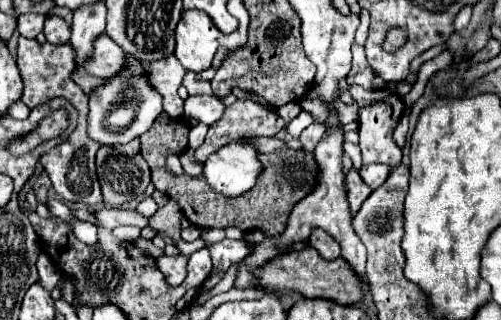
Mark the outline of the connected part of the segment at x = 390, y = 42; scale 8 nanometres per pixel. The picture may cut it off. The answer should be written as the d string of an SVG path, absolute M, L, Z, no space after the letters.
M398 29L398 31L390 31L388 33L388 37L386 37L386 47L384 49L388 49L388 51L394 51L394 49L398 49L400 45L404 45L404 39L406 39L406 33L402 31L402 29Z

